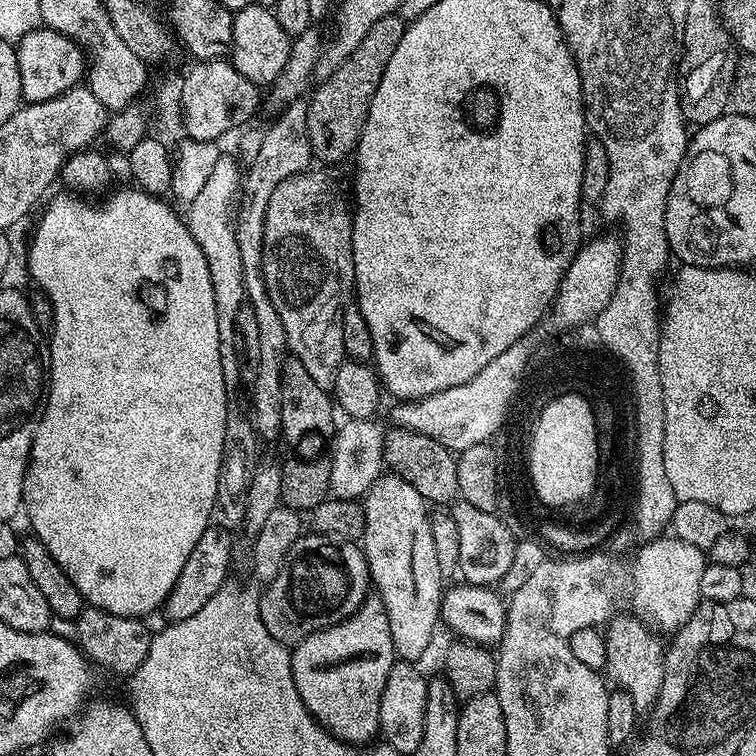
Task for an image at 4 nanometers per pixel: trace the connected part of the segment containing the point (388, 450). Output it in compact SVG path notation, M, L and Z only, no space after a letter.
M399 426L389 427L384 434L384 462L391 475L410 482L429 505L448 506L460 495L456 456L451 448L442 446L426 434Z

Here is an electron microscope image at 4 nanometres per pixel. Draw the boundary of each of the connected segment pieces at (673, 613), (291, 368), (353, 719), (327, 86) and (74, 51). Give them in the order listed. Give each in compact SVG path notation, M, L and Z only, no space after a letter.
M664 534L641 543L635 552L636 557L628 568L628 580L632 583L631 611L657 633L675 634L702 602L700 587L706 563L705 549Z
M295 358L284 361L282 366L282 426L279 435L293 448L295 455L301 460L314 460L320 452L329 447L330 441L336 435L338 427L337 409L329 389L318 386L306 366Z
M375 594L365 596L354 614L328 628L313 630L301 644L291 649L291 654L294 686L298 686L298 694L308 713L344 743L371 745L380 731L380 695L382 690L386 690L386 678L390 678L392 665L398 660L394 642L390 638L390 618L386 618L386 606L382 606L382 598Z
M397 13L384 16L370 27L366 38L358 42L348 59L331 69L321 84L319 81L315 85L311 93L312 100L307 101L306 130L310 134L312 155L317 161L324 163L321 165L332 166L328 164L336 164L347 156L349 159L355 153L356 143L360 141L360 135L368 121L374 91L377 90L386 64L390 62L390 57L402 40L406 28L406 22Z
M39 26L15 45L18 69L21 71L21 94L29 104L46 102L66 90L77 87L86 76L86 53L76 41Z

